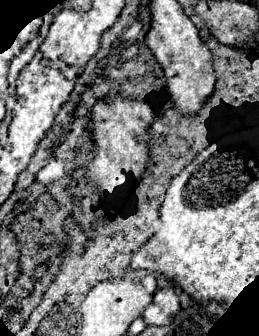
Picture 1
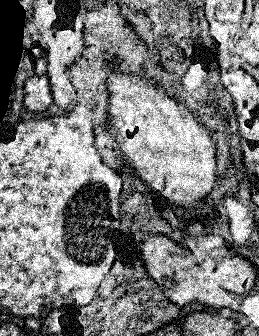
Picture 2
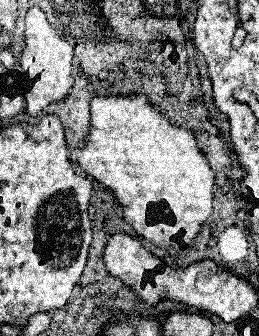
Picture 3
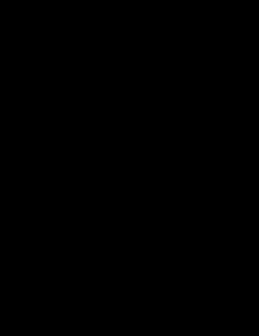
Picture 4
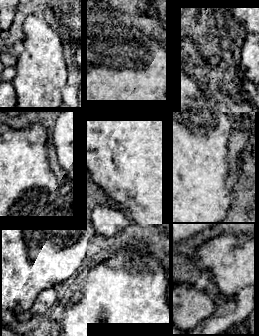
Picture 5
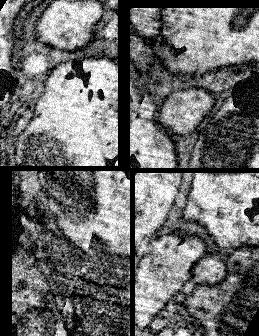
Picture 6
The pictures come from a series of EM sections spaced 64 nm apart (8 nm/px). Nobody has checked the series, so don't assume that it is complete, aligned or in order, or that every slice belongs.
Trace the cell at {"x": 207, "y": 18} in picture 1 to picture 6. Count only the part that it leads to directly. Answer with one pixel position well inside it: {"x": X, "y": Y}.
{"x": 145, "y": 20}

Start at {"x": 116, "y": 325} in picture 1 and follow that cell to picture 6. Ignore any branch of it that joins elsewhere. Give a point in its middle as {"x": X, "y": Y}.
{"x": 165, "y": 266}

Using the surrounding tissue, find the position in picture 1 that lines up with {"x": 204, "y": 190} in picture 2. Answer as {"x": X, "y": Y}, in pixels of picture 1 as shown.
{"x": 120, "y": 88}

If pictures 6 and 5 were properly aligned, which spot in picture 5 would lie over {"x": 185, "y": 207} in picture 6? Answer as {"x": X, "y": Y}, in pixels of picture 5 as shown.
{"x": 45, "y": 145}

